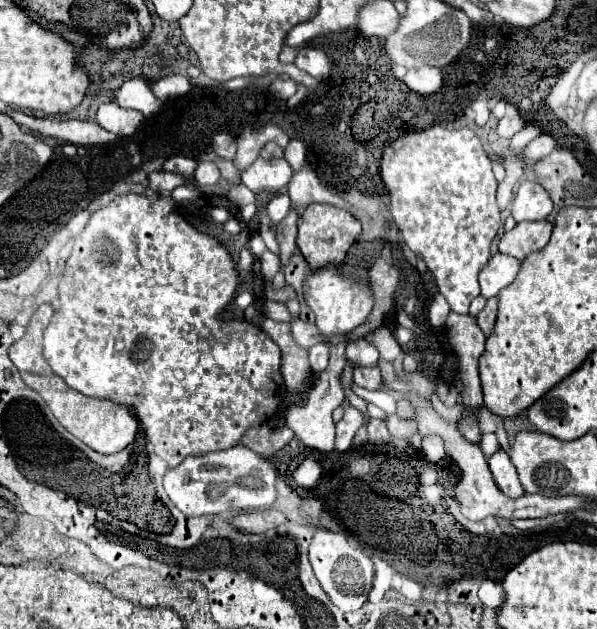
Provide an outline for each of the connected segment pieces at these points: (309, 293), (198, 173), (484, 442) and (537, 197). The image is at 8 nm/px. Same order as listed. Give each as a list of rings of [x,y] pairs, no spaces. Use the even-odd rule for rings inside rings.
[[[343,266],[313,270],[313,274],[303,282],[303,288],[301,288],[307,306],[315,312],[317,328],[327,338],[337,332],[351,332],[357,326],[361,326],[369,318],[369,314],[375,306],[373,286],[371,284],[347,284],[347,280],[343,280],[343,276],[339,276],[339,268],[343,268]]]
[[[199,162],[195,170],[195,180],[199,182],[199,186],[215,185],[219,182],[220,176],[219,169],[212,162]]]
[[[483,434],[479,446],[481,446],[481,450],[483,450],[485,454],[495,454],[495,452],[501,450],[501,444],[499,444],[499,440],[497,440],[495,434]]]
[[[521,182],[513,200],[515,222],[545,220],[553,210],[553,202],[537,182]]]

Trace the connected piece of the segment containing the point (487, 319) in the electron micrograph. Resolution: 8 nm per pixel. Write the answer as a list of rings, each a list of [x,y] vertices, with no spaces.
[[[489,298],[485,308],[481,310],[481,330],[485,336],[491,334],[495,318],[497,318],[497,298]]]

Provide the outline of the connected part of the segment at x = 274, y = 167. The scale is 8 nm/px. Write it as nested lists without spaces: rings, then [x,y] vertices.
[[[257,158],[249,168],[241,170],[241,182],[253,192],[281,192],[293,176],[287,160]]]

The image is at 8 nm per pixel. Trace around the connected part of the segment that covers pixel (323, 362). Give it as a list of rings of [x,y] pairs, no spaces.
[[[315,344],[313,348],[309,348],[309,362],[313,372],[323,372],[329,363],[329,346]]]

